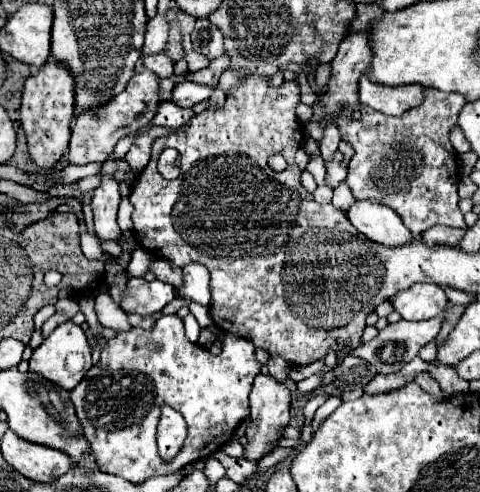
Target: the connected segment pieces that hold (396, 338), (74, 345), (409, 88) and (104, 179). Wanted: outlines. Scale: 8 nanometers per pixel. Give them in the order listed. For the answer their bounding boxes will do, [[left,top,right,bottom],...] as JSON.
[[351,303,453,373],[29,321,91,391],[359,73,423,115],[91,175,121,239]]

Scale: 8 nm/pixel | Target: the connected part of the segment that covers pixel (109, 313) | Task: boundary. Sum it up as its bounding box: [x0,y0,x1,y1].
[95,291,129,329]

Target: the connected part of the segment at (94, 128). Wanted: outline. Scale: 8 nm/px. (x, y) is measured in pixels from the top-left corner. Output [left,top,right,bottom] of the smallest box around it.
[67,69,161,165]

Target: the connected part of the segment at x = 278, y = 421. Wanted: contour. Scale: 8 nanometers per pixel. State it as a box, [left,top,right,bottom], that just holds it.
[245,373,291,459]

